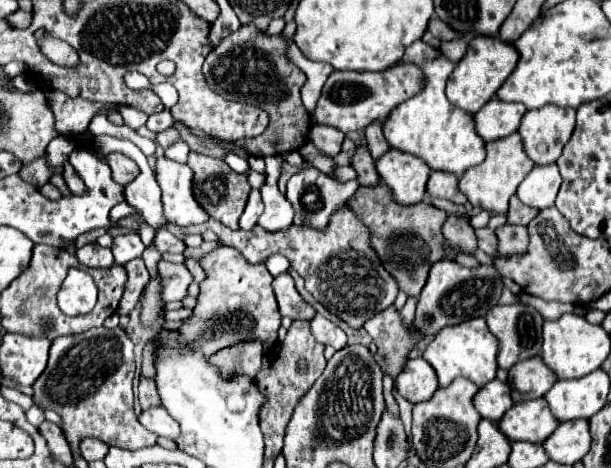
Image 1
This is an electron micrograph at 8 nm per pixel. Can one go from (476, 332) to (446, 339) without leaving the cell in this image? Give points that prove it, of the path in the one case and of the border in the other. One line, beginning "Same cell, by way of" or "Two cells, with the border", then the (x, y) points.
Same cell, by way of (461, 331)

